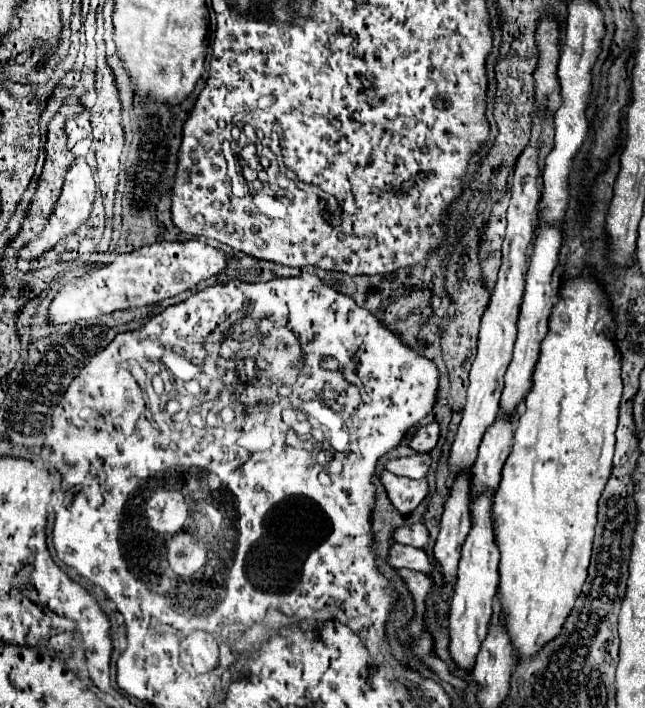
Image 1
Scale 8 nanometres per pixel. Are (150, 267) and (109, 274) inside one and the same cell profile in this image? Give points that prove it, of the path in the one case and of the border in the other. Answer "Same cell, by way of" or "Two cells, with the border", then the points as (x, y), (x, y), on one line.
Same cell, by way of (116, 269)

